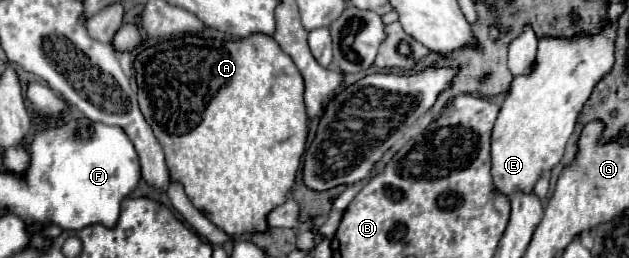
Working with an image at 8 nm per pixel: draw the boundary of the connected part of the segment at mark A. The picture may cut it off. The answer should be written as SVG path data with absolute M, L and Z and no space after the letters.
M255 34L245 40L215 40L211 36L177 36L169 38L163 44L157 46L147 46L137 54L135 58L135 78L139 84L139 108L153 128L157 140L163 146L165 152L165 162L169 168L169 178L171 182L179 182L185 188L187 198L193 202L193 206L205 214L219 230L223 230L229 236L241 236L241 234L263 234L269 230L267 226L267 214L275 208L281 206L287 196L291 194L295 186L295 176L301 166L301 156L305 152L305 142L307 142L307 112L303 104L303 76L299 74L299 68L283 50L279 50L279 44L271 36Z

